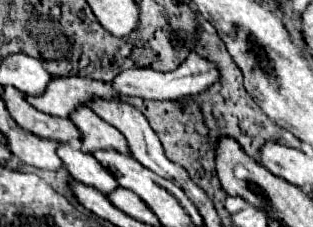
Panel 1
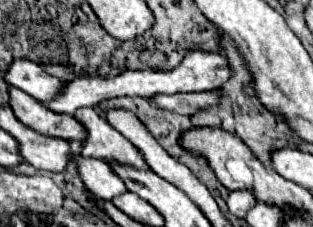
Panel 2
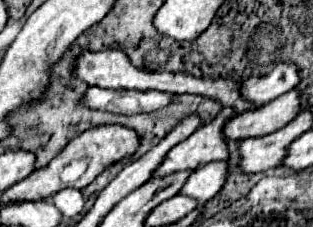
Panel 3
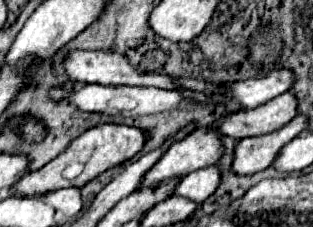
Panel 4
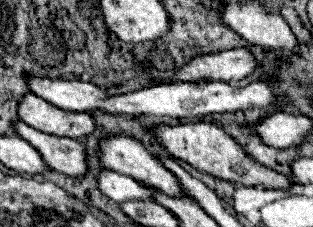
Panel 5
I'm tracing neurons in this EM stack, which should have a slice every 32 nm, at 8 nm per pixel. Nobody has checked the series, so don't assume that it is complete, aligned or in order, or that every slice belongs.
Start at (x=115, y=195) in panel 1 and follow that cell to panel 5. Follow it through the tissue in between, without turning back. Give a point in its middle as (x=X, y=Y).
(x=148, y=214)

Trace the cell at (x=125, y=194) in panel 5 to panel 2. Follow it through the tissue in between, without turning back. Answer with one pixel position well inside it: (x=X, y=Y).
(x=97, y=179)

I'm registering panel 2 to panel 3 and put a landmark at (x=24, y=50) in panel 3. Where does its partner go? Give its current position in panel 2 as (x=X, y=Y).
(x=288, y=50)

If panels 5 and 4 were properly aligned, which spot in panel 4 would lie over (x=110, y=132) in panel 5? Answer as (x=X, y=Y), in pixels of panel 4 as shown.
(x=202, y=132)

